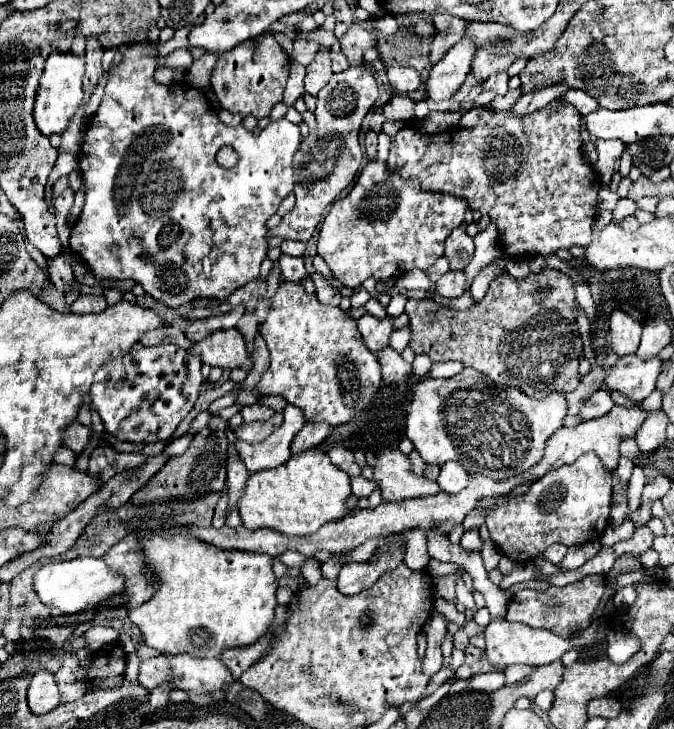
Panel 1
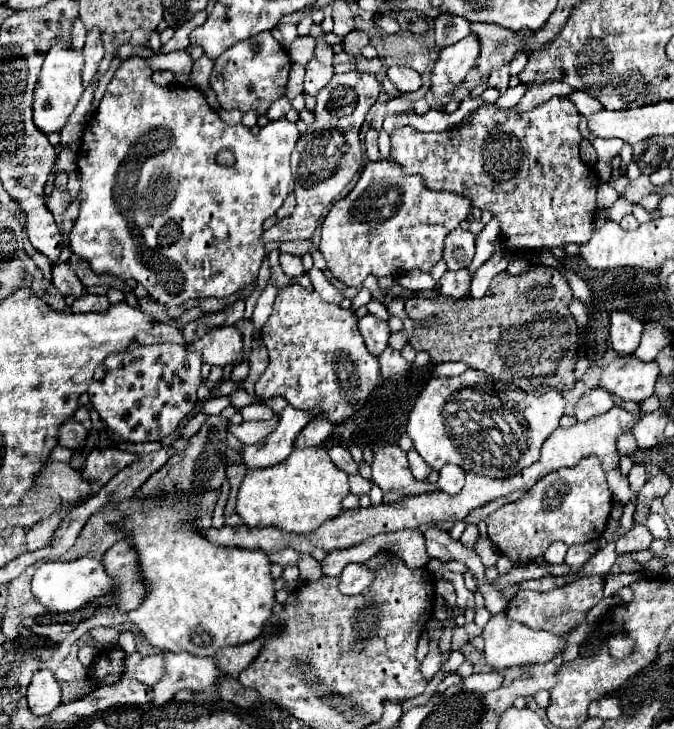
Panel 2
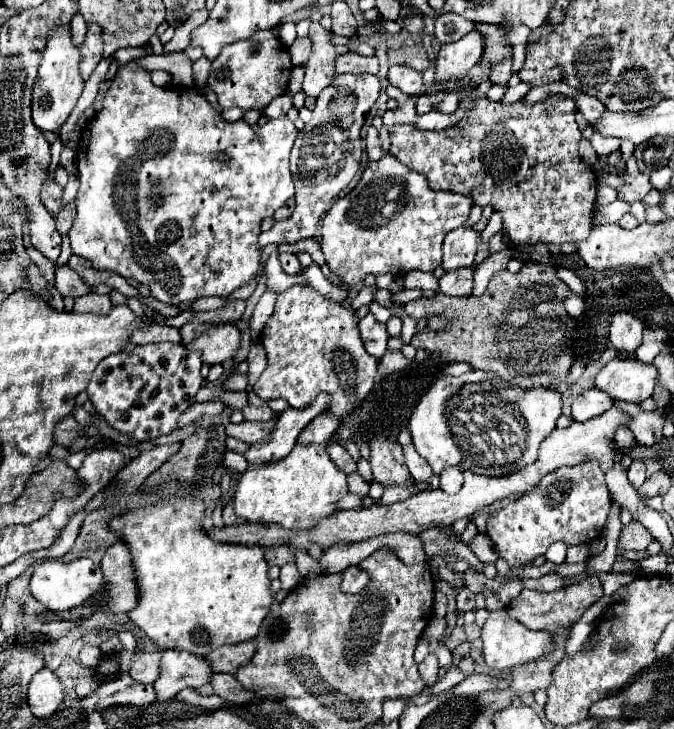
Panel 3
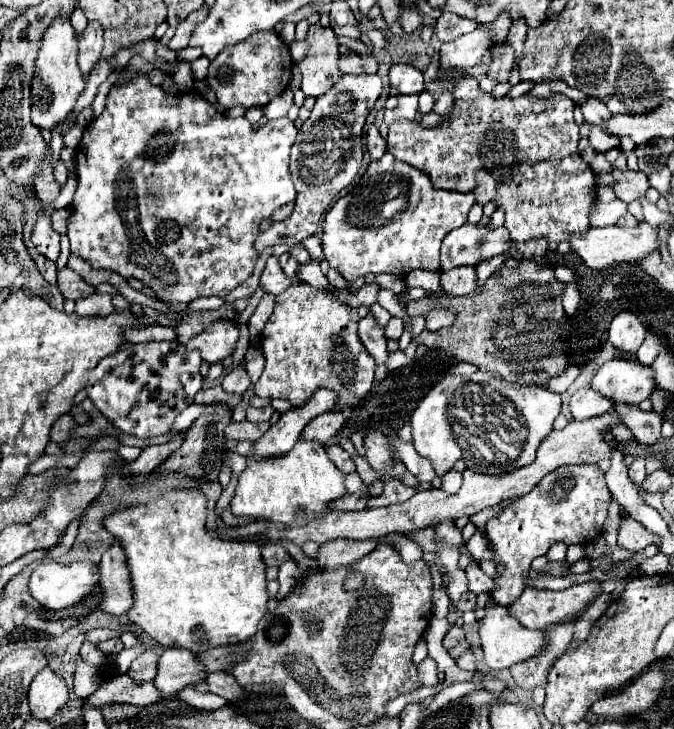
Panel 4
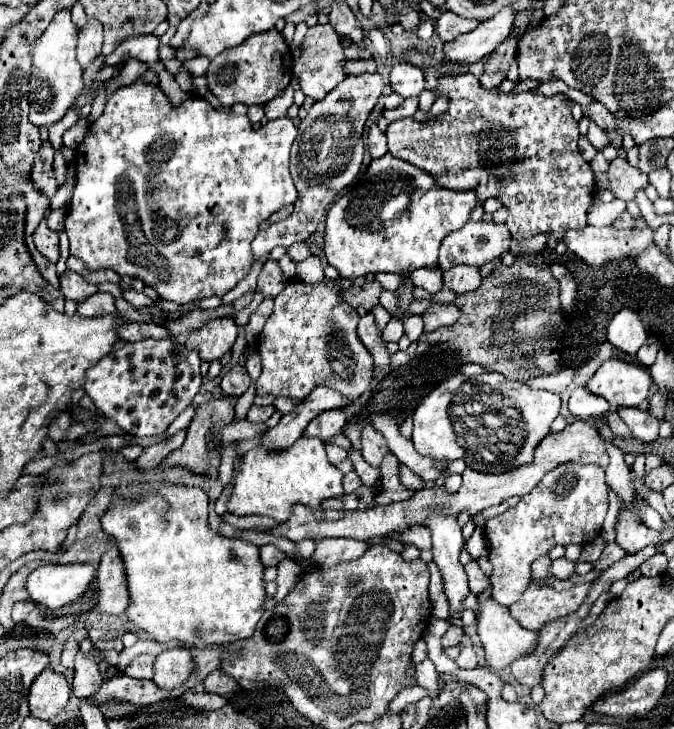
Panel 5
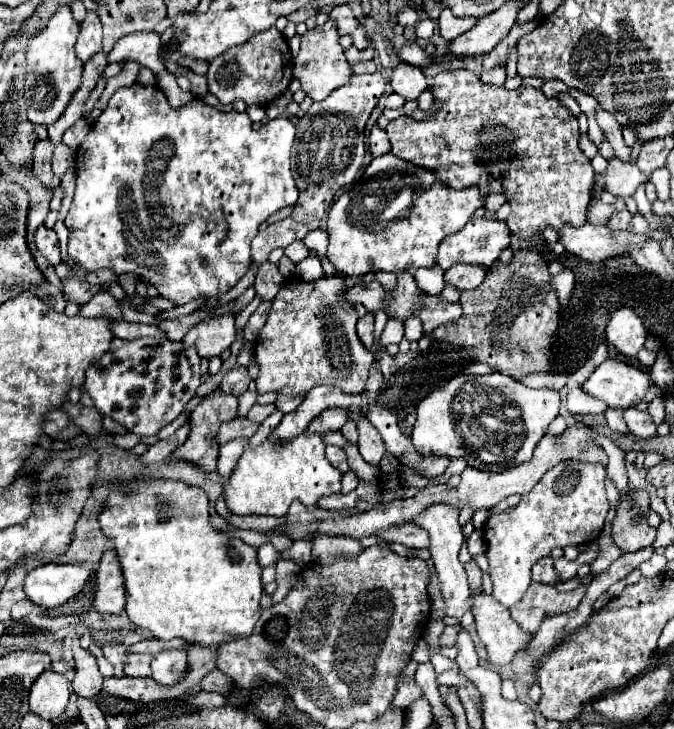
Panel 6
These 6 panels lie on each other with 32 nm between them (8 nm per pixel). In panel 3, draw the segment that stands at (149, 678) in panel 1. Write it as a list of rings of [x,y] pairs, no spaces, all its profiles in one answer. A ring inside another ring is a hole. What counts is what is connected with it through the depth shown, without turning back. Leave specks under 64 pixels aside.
[[[144,652],[140,654],[140,658],[132,664],[130,668],[130,676],[138,682],[144,682],[144,684],[154,684],[158,674],[160,674],[160,658],[162,654],[160,652]]]

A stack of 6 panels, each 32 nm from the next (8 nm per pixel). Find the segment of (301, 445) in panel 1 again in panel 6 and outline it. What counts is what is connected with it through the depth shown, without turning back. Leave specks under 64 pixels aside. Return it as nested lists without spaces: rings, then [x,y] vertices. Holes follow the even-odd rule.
[[[328,408],[316,420],[310,422],[308,430],[314,432],[314,434],[324,434],[328,430],[340,430],[346,420],[348,420],[348,410],[346,408],[344,410],[342,408],[332,408],[332,410]]]

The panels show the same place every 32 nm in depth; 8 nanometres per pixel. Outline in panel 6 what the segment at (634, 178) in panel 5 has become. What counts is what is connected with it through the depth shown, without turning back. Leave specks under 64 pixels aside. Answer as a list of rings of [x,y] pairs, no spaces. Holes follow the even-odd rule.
[[[616,158],[608,160],[602,178],[604,178],[604,190],[614,194],[616,198],[632,196],[636,186],[646,182],[646,176],[640,172],[640,168],[634,162],[620,162]]]

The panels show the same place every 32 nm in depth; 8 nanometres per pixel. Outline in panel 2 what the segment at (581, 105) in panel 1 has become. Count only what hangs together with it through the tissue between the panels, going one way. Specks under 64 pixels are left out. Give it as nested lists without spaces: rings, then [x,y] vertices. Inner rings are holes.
[[[572,92],[570,96],[572,96],[578,112],[584,114],[586,118],[594,116],[594,112],[600,112],[600,108],[604,108],[604,106],[600,106],[600,102],[596,98],[592,98],[592,96],[584,94],[584,92]]]

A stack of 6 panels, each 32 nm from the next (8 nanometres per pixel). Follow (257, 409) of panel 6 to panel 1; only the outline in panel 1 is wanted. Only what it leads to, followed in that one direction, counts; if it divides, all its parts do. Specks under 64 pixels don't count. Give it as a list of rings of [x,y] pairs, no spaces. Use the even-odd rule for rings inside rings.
[[[252,404],[252,406],[244,406],[240,414],[244,422],[258,422],[258,420],[270,420],[274,412],[264,404]]]

